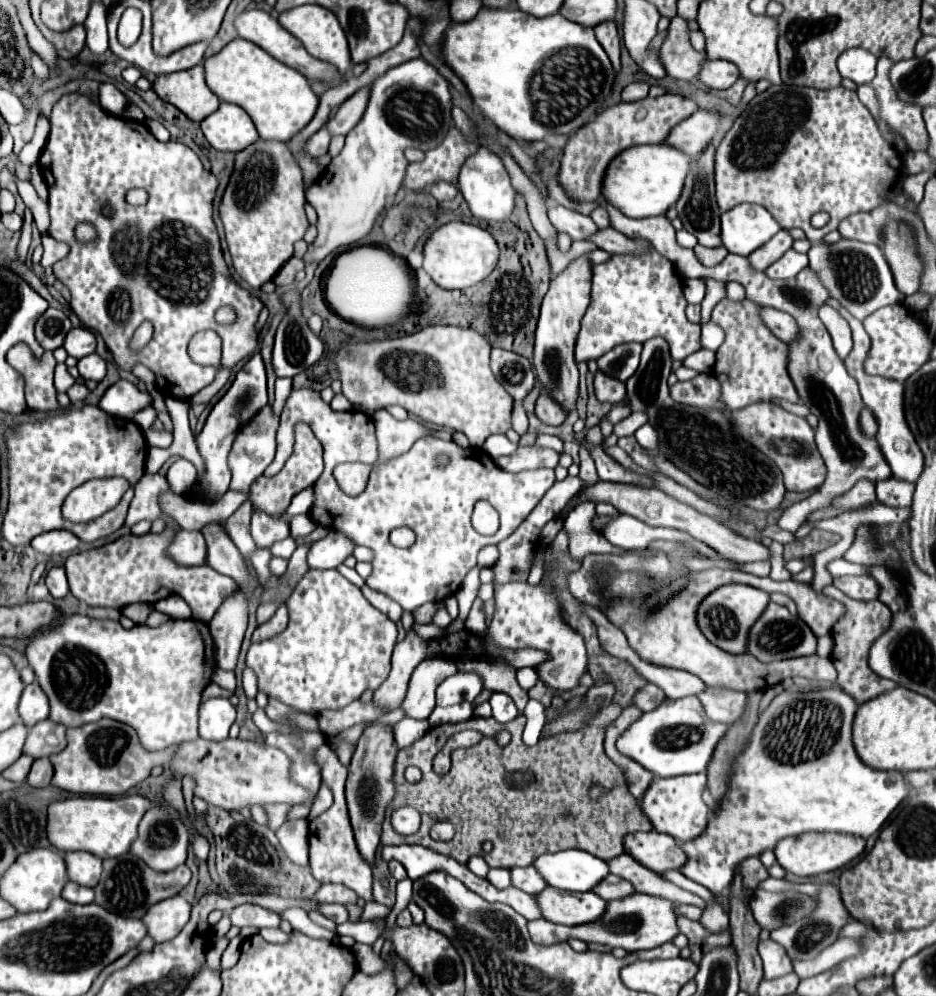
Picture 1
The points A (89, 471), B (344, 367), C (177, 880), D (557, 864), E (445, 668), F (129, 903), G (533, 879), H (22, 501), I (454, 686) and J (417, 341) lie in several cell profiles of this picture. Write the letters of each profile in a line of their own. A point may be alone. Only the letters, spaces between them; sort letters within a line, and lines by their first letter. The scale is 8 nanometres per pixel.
A H
B J
C F
D
E
G
I

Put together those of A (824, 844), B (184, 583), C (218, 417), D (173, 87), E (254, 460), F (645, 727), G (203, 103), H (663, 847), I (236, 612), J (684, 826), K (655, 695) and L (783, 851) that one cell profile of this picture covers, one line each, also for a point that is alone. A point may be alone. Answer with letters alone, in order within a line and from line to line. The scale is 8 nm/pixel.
A L
B
C
D G
E
F
H
I
J
K

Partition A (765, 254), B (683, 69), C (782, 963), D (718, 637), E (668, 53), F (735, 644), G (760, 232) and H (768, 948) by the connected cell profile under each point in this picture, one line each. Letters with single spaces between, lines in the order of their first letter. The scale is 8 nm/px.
A
B E
C H
D F
G

